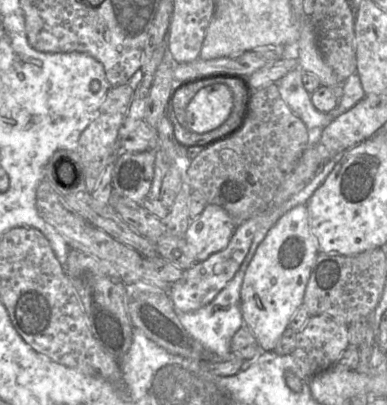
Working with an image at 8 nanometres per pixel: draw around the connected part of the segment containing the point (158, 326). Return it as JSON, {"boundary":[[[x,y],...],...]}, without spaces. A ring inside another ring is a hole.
{"boundary":[[[129,284],[126,285],[126,291],[129,315],[133,328],[142,331],[158,346],[164,348],[171,354],[196,361],[205,370],[211,371],[219,376],[232,376],[240,371],[245,360],[233,352],[227,355],[218,355],[205,348],[185,330],[178,319],[176,309],[169,297],[168,291],[148,284]]]}

